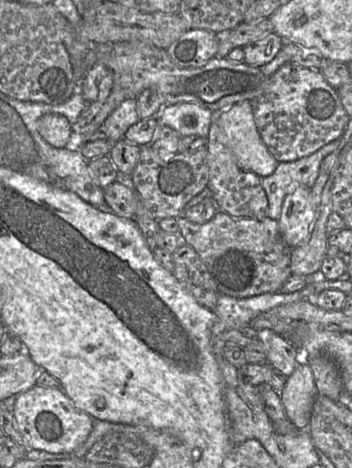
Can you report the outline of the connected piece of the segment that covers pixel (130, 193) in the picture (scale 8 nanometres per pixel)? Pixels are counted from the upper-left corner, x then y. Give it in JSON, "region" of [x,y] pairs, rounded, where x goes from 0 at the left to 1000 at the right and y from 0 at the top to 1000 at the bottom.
{"region":[[[332,382],[293,404],[293,419],[310,451],[349,468],[381,468],[386,410],[366,382]]]}

